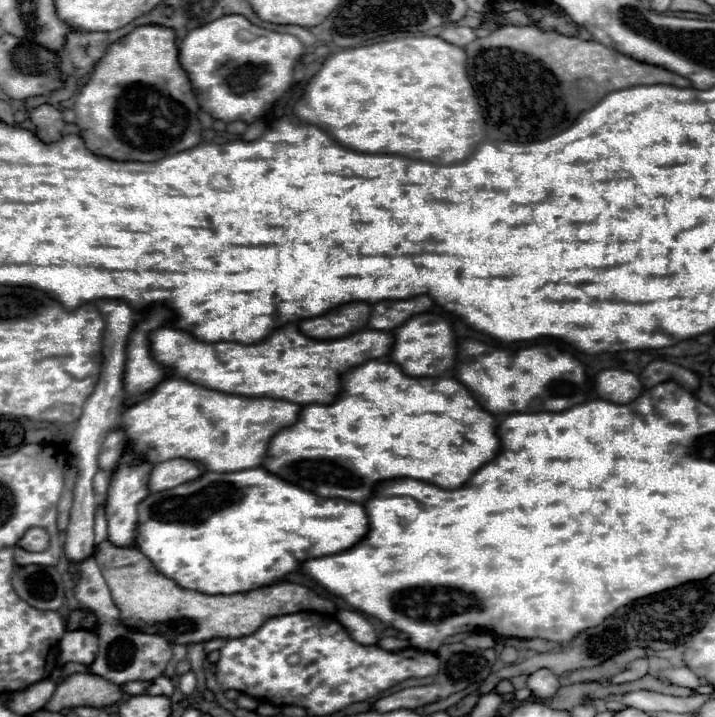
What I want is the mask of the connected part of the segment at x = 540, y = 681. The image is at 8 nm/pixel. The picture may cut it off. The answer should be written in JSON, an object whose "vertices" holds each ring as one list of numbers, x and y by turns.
{"vertices":[[537,670,529,676,527,686,533,690,533,696,537,698,549,698,559,690,559,680,551,670]]}

